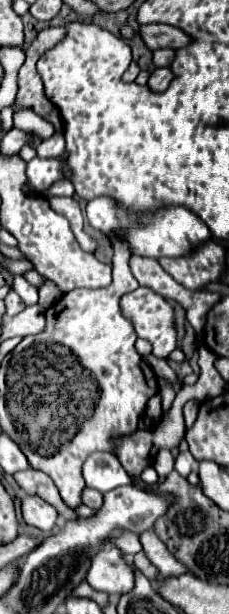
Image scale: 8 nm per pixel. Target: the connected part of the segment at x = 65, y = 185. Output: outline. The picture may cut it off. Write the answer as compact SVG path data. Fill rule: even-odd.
M61 180L61 182L55 182L49 190L47 190L47 196L73 196L73 184L69 180Z

